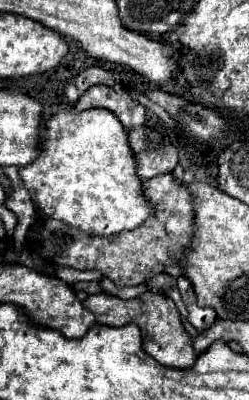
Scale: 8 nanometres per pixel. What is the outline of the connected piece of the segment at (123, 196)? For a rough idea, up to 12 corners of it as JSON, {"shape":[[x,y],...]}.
{"shape":[[108,109],[46,121],[20,177],[40,215],[88,235],[150,217]]}

